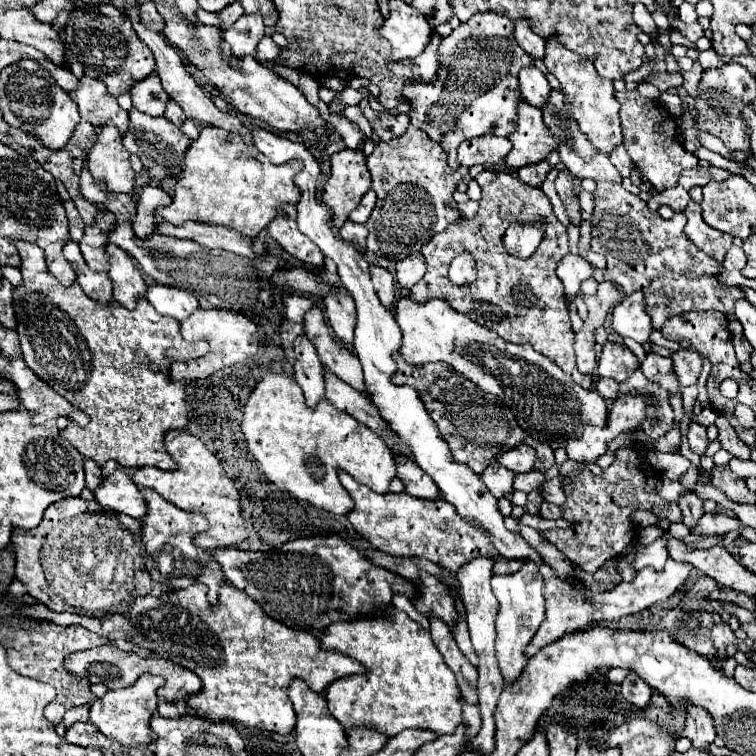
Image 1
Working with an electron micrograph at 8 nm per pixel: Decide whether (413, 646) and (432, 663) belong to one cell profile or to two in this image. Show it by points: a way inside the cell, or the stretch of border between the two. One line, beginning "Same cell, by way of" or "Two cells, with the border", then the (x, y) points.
Same cell, by way of (424, 651)

